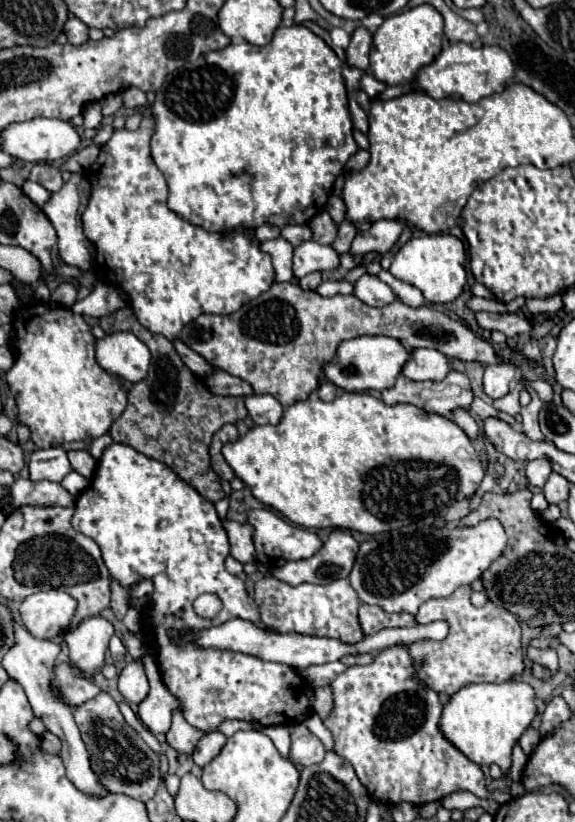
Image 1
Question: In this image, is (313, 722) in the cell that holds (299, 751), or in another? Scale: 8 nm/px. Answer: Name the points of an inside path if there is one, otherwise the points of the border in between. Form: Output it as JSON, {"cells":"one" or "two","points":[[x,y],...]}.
{"cells":"two","points":[[304,723],[308,730],[316,736],[317,741],[324,745],[327,753]]}

